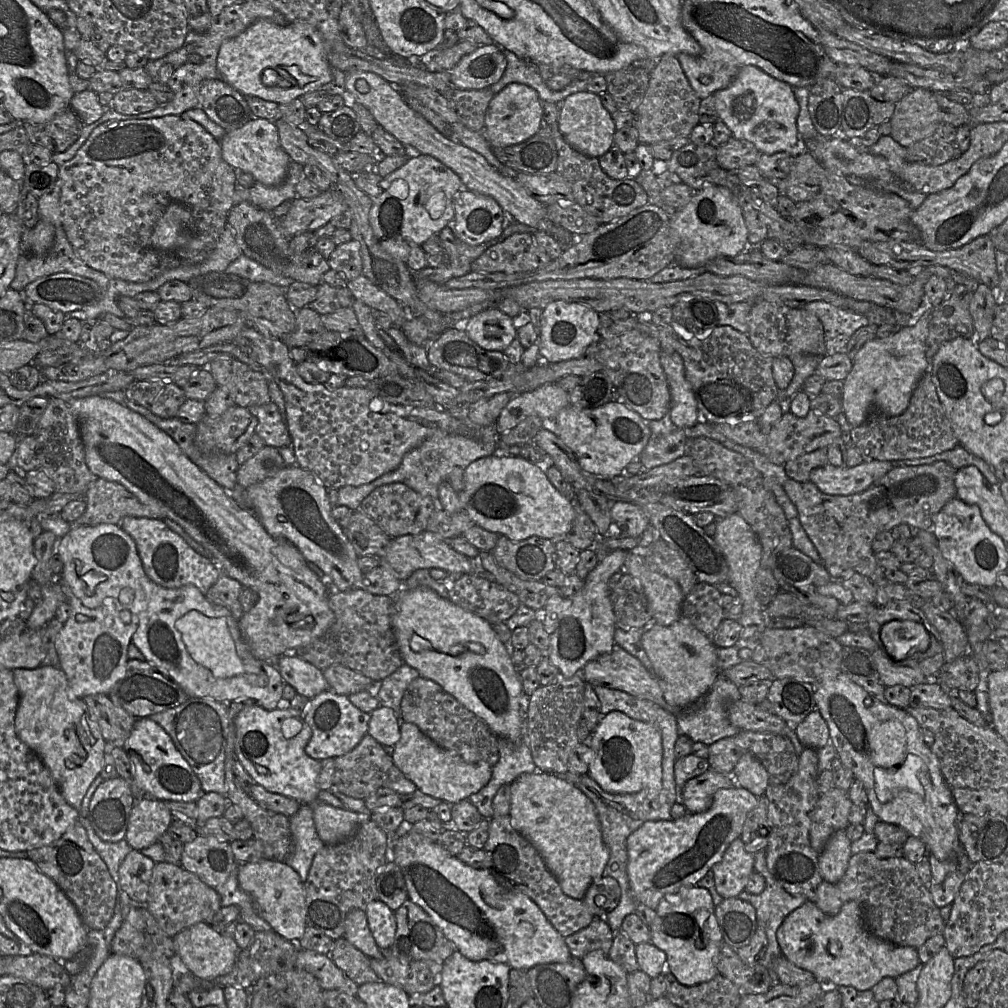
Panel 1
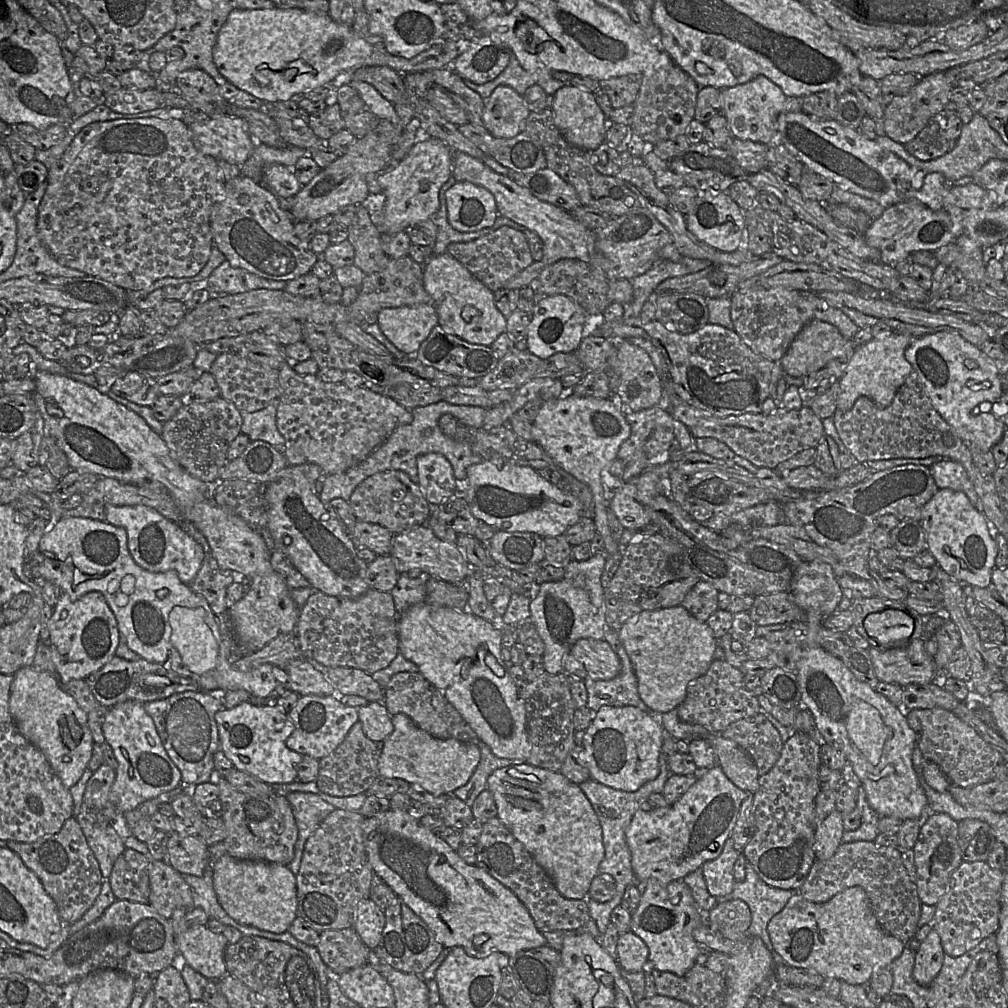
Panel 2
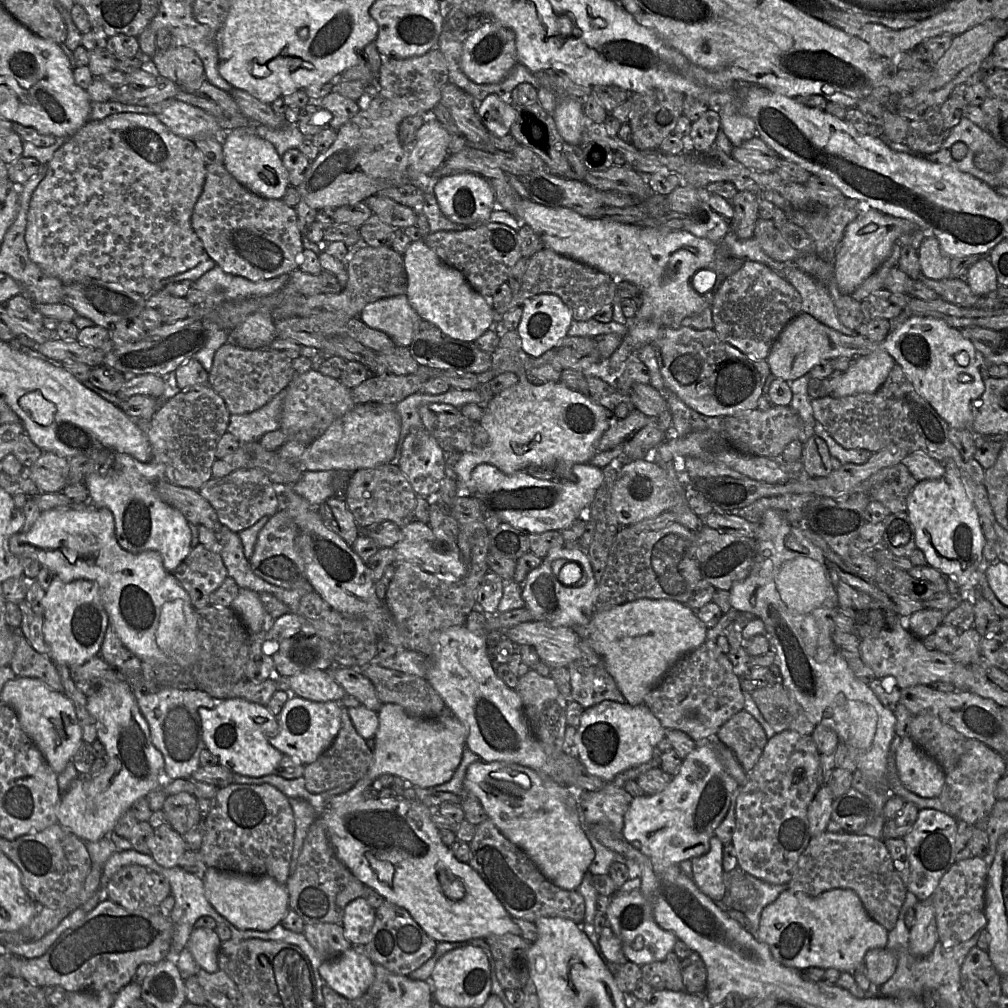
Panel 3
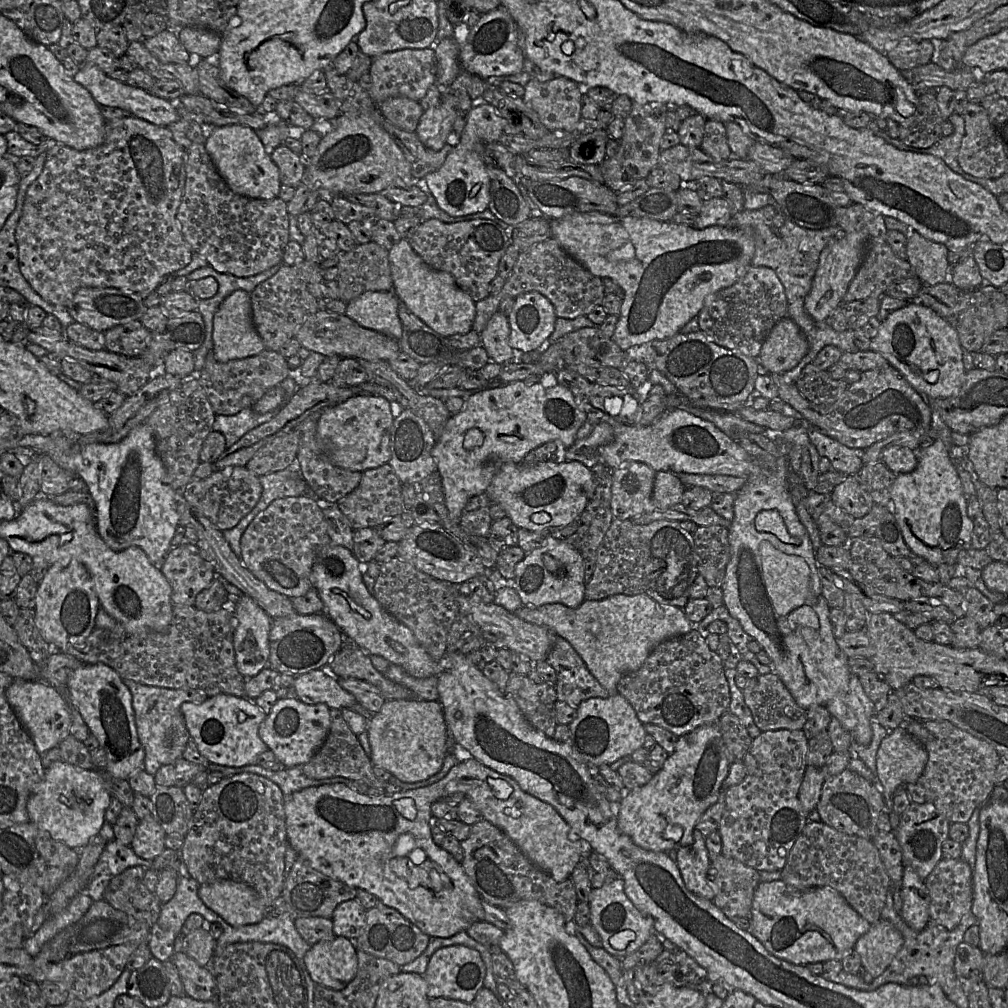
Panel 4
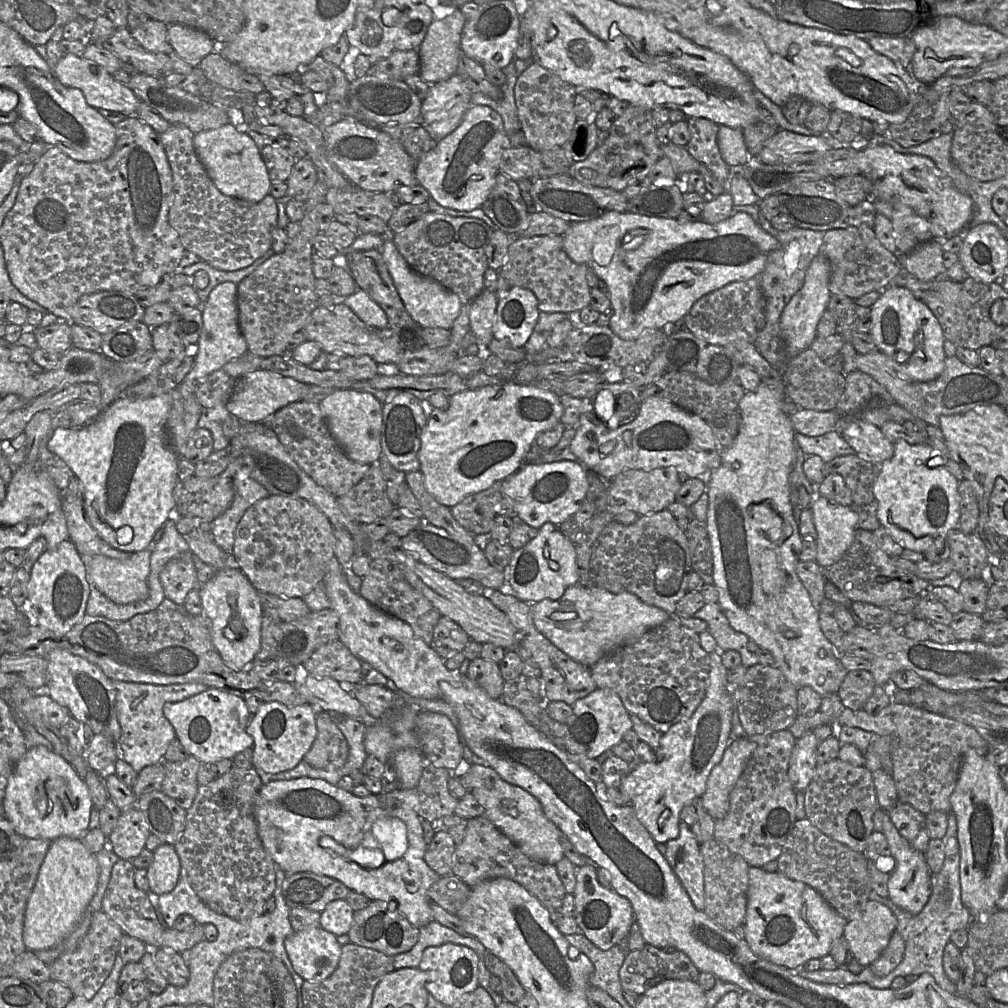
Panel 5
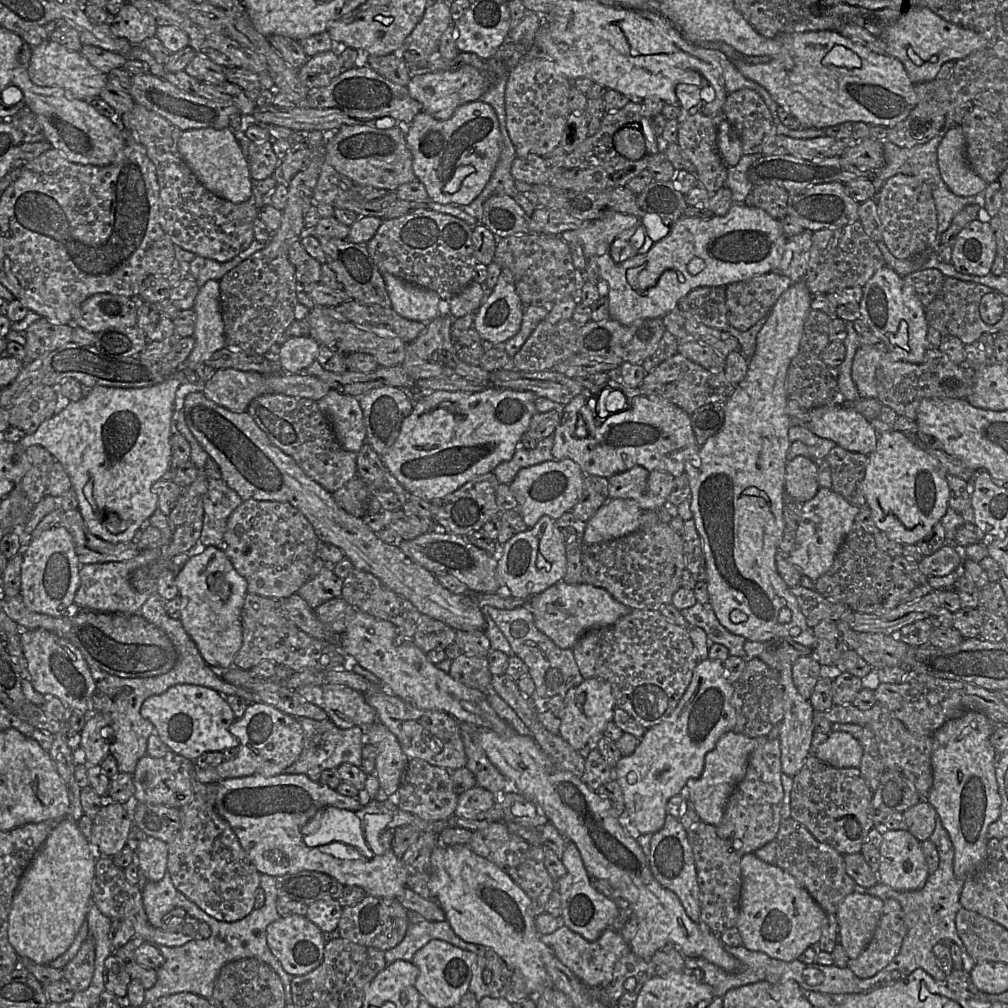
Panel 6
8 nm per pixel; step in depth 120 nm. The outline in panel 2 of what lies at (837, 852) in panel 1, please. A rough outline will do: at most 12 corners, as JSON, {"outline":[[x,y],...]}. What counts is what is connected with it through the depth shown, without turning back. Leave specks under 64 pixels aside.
{"outline":[[835,809],[814,829],[818,860],[843,843],[842,814]]}

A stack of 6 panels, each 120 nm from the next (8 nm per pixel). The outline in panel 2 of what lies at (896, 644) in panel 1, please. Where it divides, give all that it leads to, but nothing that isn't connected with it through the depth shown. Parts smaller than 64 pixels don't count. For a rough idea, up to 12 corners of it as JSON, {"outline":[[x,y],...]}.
{"outline":[[892,609],[867,615],[868,635],[882,645],[906,642],[912,616]]}

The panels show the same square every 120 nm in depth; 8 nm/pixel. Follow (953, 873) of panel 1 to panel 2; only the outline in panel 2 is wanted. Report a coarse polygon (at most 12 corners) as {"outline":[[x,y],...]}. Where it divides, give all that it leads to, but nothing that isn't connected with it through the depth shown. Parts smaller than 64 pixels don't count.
{"outline":[[923,821],[912,850],[919,898],[935,906],[964,862],[958,822]]}

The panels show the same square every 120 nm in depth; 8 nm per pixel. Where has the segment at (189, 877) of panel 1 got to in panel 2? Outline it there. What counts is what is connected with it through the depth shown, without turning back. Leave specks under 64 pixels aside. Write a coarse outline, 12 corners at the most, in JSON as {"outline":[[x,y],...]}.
{"outline":[[167,861],[152,862],[149,904],[171,919],[193,908],[190,885]]}

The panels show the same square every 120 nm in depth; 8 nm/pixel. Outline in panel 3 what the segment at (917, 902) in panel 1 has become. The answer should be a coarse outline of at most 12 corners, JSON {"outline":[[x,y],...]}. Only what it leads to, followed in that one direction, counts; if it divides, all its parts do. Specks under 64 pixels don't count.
{"outline":[[810,838],[787,885],[859,896],[896,926],[908,892],[882,839]]}

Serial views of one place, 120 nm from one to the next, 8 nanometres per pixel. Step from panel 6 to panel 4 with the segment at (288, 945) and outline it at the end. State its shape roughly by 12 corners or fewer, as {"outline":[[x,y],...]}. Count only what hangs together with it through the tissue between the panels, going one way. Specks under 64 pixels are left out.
{"outline":[[336,936],[310,946],[316,984],[339,991],[357,973],[357,947]]}

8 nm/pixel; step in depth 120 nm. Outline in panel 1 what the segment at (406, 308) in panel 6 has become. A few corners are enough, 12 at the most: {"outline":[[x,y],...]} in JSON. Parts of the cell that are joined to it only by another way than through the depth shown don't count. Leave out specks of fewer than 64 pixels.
{"outline":[[491,307],[460,328],[480,347],[503,352],[518,319]]}

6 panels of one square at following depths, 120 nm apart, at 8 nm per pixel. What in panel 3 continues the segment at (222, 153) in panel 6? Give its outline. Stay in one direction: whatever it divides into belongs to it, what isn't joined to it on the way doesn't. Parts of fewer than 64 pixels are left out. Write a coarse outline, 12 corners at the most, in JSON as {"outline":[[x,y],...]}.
{"outline":[[254,126],[227,131],[223,165],[246,189],[282,199],[290,185]]}

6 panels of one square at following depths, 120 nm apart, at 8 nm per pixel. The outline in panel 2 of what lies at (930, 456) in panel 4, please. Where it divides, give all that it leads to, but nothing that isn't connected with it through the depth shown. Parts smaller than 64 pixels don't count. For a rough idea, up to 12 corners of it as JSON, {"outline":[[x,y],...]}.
{"outline":[[939,489],[919,522],[937,566],[992,584],[994,530],[963,492]]}

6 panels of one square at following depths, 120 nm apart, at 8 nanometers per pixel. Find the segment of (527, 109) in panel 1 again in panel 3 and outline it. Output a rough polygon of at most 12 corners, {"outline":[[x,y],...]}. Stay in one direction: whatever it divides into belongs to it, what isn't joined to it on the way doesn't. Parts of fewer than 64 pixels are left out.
{"outline":[[498,94],[476,103],[490,134],[503,137],[517,117],[515,106]]}

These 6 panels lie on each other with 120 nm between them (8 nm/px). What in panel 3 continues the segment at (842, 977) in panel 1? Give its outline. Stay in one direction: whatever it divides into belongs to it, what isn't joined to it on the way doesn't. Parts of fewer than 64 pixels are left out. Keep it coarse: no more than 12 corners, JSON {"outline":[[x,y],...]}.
{"outline":[[788,888],[757,935],[801,971],[852,973],[888,932],[859,896]]}

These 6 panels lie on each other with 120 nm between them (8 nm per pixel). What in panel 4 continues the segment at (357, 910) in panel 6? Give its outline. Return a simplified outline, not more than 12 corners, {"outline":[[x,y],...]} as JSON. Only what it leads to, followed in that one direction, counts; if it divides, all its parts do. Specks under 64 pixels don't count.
{"outline":[[396,909],[366,910],[358,950],[401,967],[430,936]]}

